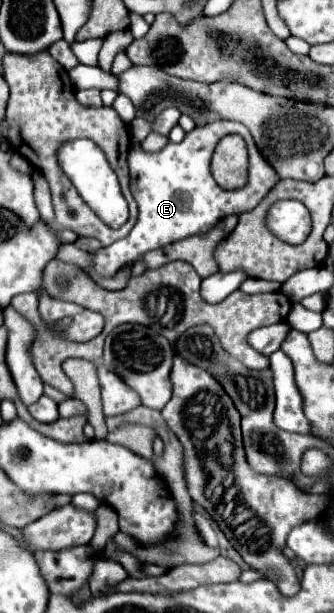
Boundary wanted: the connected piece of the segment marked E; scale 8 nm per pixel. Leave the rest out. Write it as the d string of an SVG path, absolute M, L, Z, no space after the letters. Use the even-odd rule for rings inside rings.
M224 119L206 127L198 127L186 133L182 143L168 143L156 153L144 151L138 143L132 143L128 151L128 169L130 191L138 203L138 221L124 239L90 253L92 263L96 263L96 271L100 271L100 275L112 275L112 271L118 271L124 263L138 259L146 251L174 243L188 235L204 233L228 213L244 213L252 209L268 193L268 189L278 183L276 173L258 153L248 129L242 123ZM230 133L238 133L248 145L248 181L240 189L226 191L214 181L210 173L210 159L218 141Z

